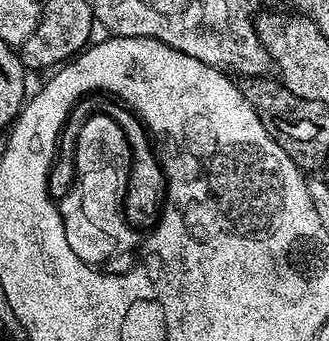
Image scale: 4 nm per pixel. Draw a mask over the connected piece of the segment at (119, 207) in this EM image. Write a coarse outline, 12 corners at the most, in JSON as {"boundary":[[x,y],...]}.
{"boundary":[[94,112],[76,132],[75,188],[84,214],[134,250],[125,217],[132,149]]}

